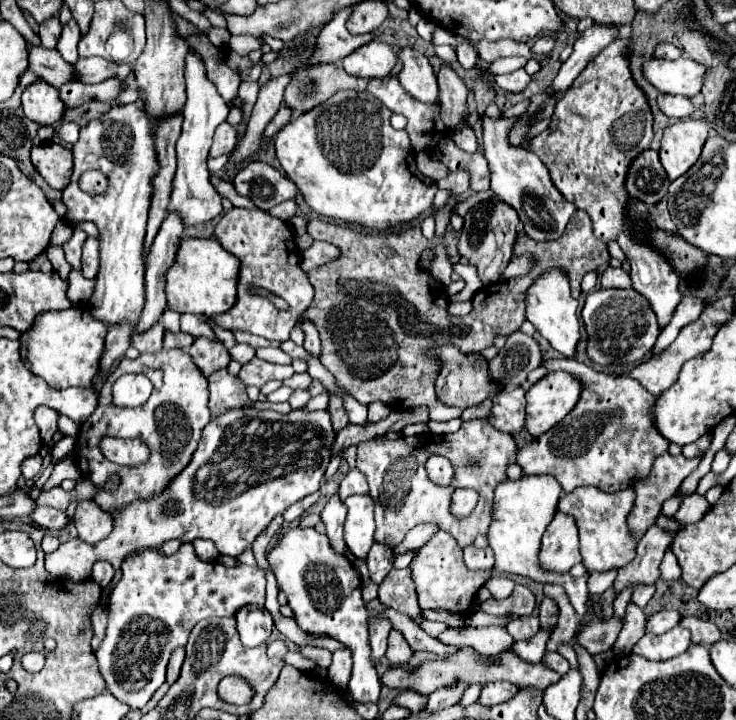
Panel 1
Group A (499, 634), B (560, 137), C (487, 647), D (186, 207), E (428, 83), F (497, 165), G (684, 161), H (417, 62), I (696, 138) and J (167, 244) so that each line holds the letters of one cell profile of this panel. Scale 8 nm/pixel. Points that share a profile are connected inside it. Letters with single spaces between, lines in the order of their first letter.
A C
B
D
E H
F
G I
J

